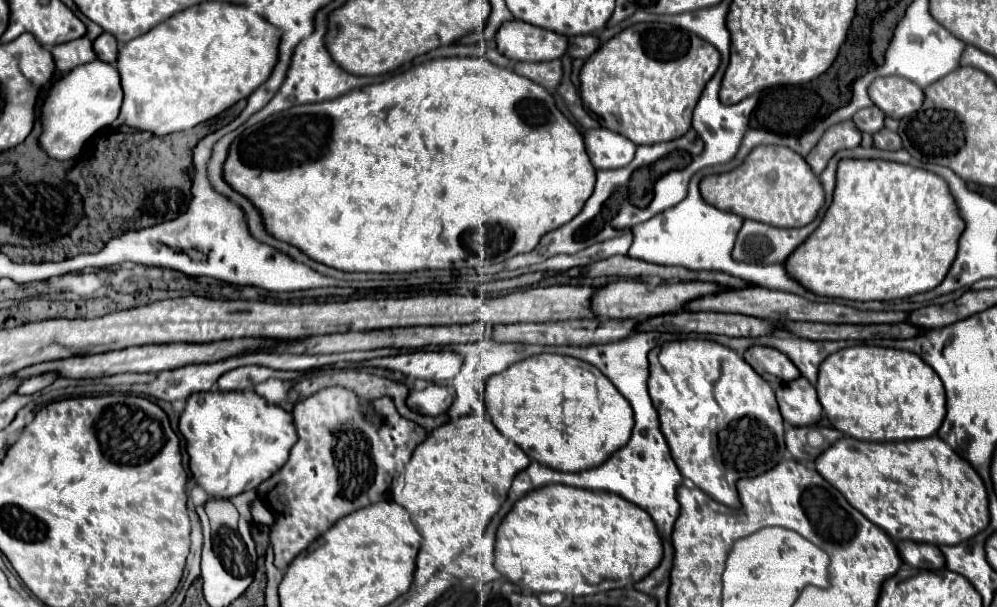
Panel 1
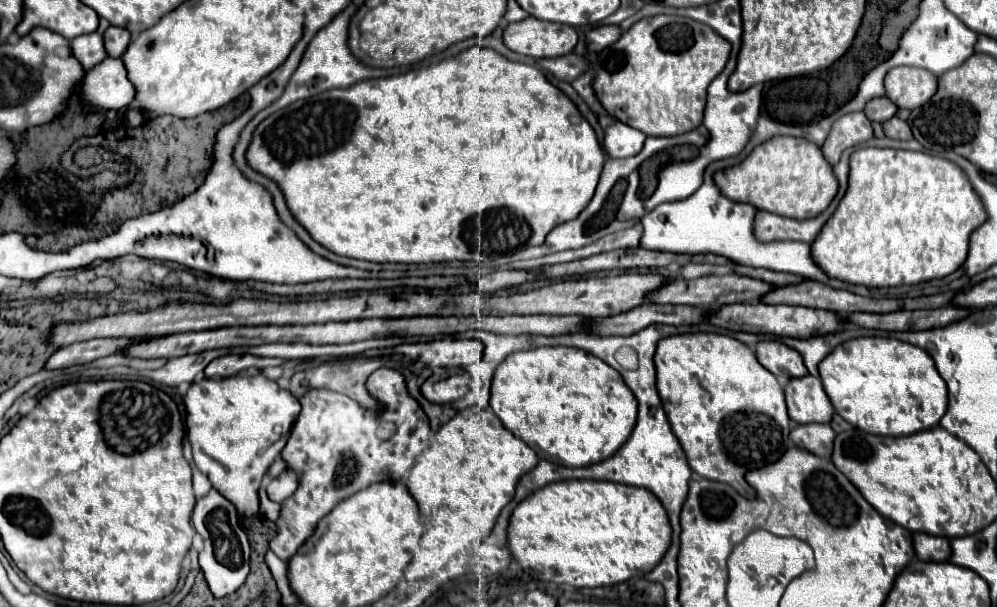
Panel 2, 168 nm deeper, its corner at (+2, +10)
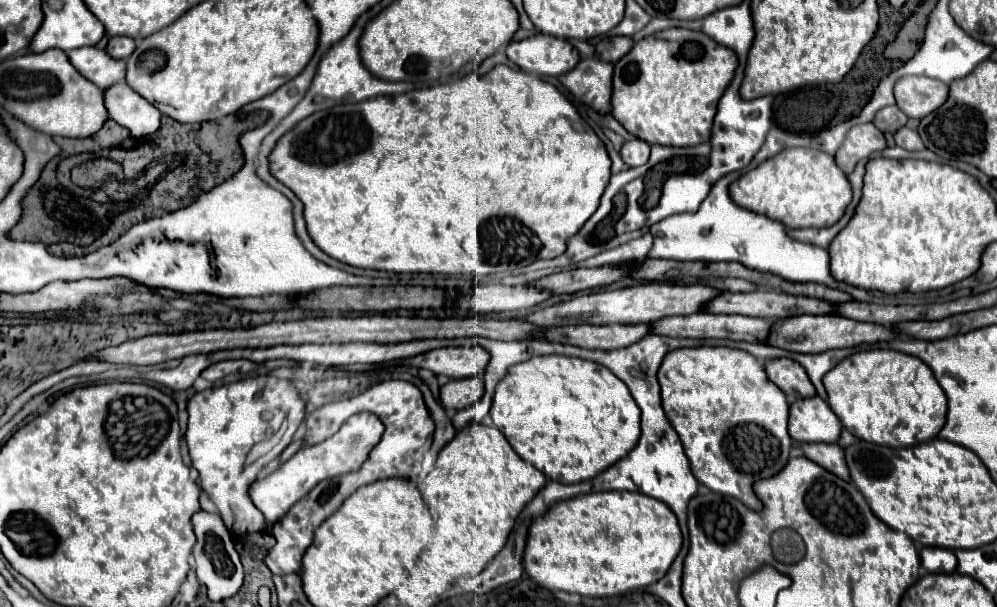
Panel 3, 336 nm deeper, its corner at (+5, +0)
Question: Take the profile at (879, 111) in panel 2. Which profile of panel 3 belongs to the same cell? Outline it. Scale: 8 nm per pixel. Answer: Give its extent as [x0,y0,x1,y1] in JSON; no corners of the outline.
[874,105,908,133]

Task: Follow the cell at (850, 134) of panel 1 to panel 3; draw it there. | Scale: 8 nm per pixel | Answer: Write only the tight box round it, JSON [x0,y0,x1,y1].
[834,123,886,175]

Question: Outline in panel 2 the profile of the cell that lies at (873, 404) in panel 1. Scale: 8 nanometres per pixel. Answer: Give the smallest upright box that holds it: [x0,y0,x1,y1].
[819,337,947,435]

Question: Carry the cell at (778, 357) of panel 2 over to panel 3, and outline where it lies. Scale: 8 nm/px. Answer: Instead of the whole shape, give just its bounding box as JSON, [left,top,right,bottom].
[764,359,816,399]

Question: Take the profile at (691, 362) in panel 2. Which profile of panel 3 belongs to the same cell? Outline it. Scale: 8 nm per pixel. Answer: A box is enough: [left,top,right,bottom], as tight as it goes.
[658,347,792,511]

